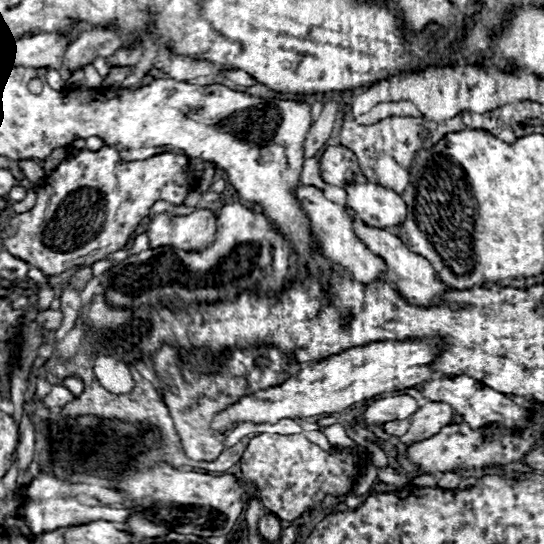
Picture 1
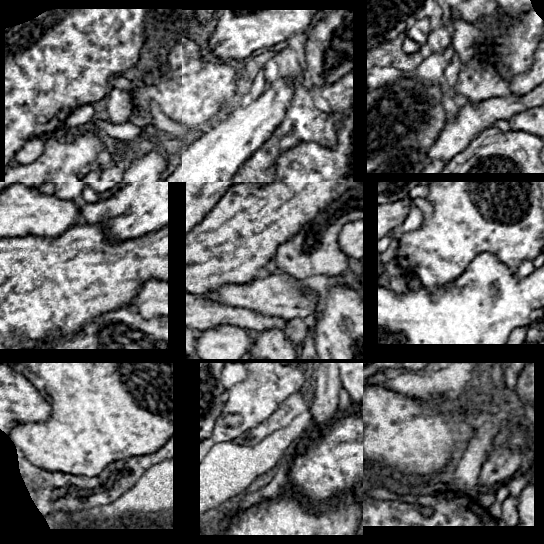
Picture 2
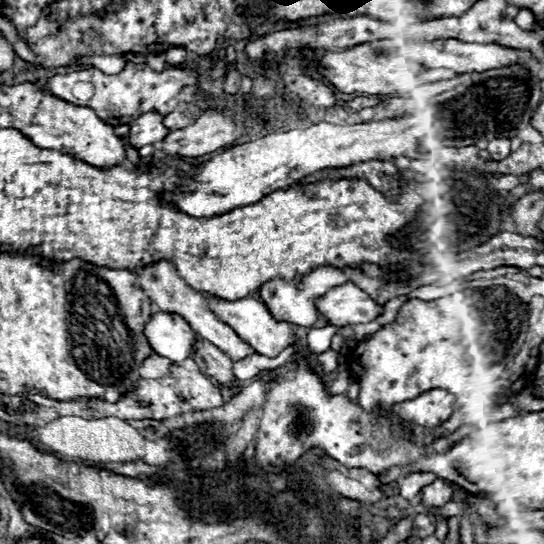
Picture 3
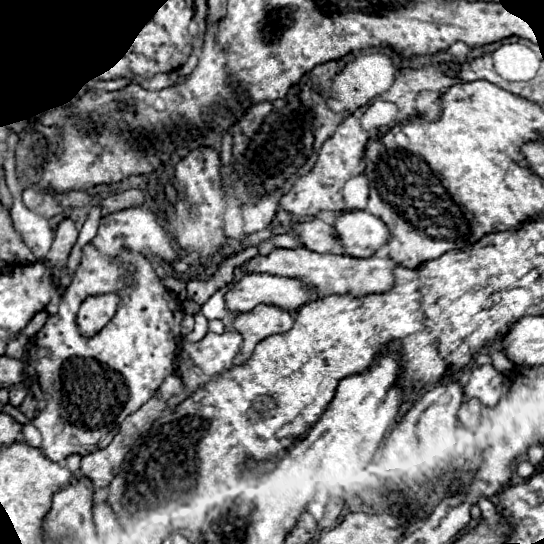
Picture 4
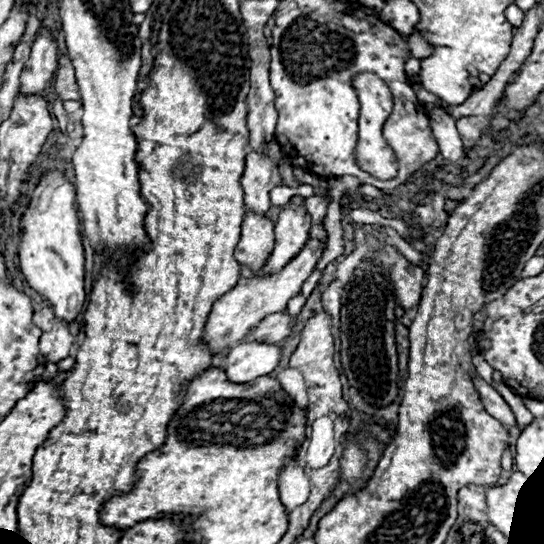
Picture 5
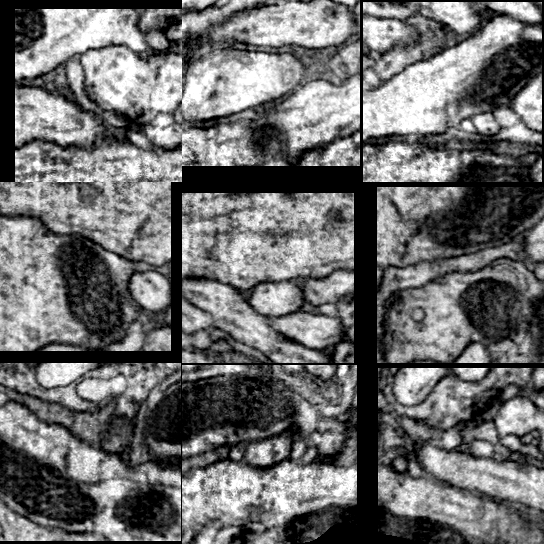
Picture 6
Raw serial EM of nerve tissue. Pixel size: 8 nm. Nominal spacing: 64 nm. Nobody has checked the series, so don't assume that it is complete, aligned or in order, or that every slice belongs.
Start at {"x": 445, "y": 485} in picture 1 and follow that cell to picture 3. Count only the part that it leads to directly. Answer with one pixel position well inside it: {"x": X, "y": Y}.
{"x": 112, "y": 65}

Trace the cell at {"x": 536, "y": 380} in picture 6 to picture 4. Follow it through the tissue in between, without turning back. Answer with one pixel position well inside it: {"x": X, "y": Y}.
{"x": 4, "y": 372}

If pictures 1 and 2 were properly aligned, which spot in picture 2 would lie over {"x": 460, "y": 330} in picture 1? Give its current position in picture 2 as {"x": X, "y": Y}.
{"x": 85, "y": 278}

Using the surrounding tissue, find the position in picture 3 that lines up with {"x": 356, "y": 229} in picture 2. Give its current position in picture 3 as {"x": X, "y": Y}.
{"x": 353, "y": 296}

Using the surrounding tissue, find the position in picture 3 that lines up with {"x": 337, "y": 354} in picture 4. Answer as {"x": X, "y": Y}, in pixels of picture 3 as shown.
{"x": 243, "y": 233}

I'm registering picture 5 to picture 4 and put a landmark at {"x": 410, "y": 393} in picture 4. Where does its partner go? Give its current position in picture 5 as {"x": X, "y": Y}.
{"x": 96, "y": 286}

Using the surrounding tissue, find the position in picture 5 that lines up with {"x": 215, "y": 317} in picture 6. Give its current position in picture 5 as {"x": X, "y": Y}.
{"x": 266, "y": 306}

